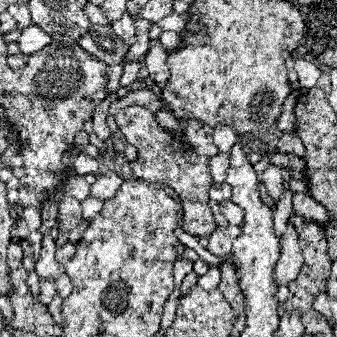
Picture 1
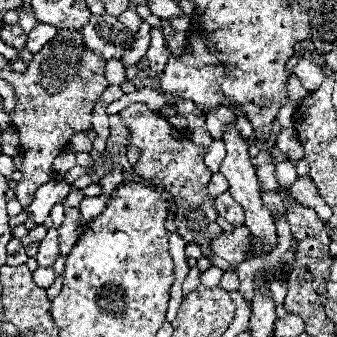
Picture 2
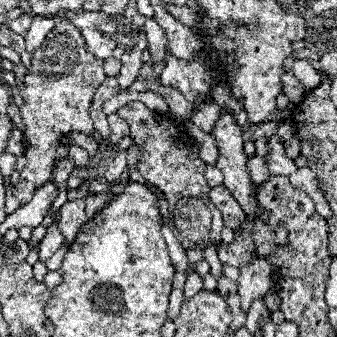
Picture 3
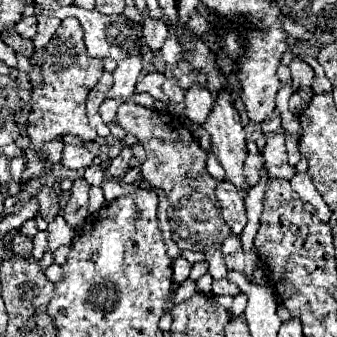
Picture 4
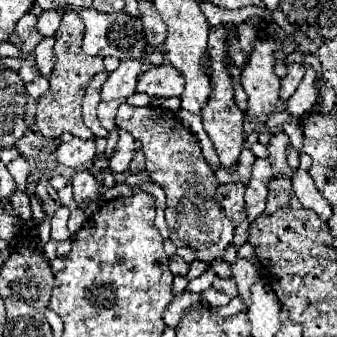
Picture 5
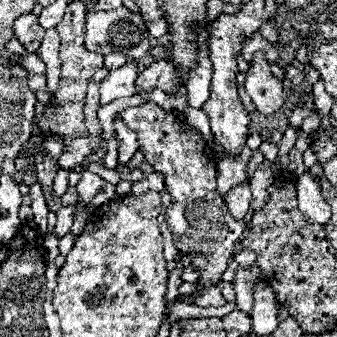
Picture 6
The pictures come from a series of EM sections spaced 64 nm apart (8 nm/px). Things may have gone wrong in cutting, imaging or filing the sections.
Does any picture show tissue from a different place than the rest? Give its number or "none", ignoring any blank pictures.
none

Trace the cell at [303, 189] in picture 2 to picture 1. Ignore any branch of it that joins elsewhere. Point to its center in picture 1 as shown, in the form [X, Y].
[310, 210]

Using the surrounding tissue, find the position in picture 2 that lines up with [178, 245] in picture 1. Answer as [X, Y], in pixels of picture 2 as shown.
[177, 245]

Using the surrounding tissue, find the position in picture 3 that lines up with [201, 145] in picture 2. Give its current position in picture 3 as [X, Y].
[198, 147]

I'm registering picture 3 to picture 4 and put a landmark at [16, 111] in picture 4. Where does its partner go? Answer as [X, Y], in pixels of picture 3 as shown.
[17, 108]

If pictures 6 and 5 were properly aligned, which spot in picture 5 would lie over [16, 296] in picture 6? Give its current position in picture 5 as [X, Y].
[16, 290]

